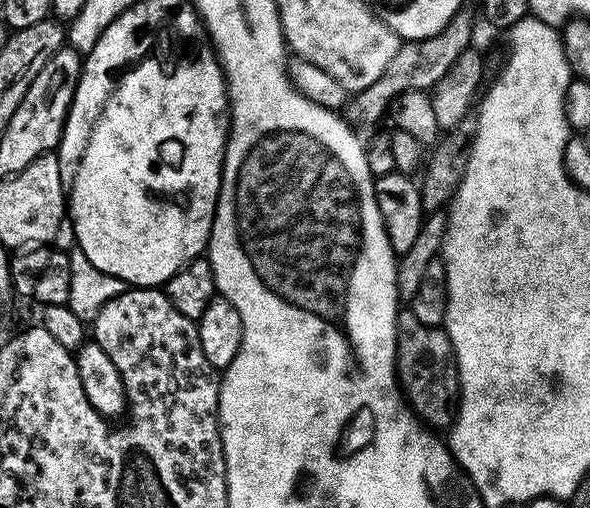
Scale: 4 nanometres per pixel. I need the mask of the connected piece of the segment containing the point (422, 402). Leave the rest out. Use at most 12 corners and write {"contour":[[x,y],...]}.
{"contour":[[397,314],[397,384],[426,425],[445,431],[459,397],[444,328]]}

